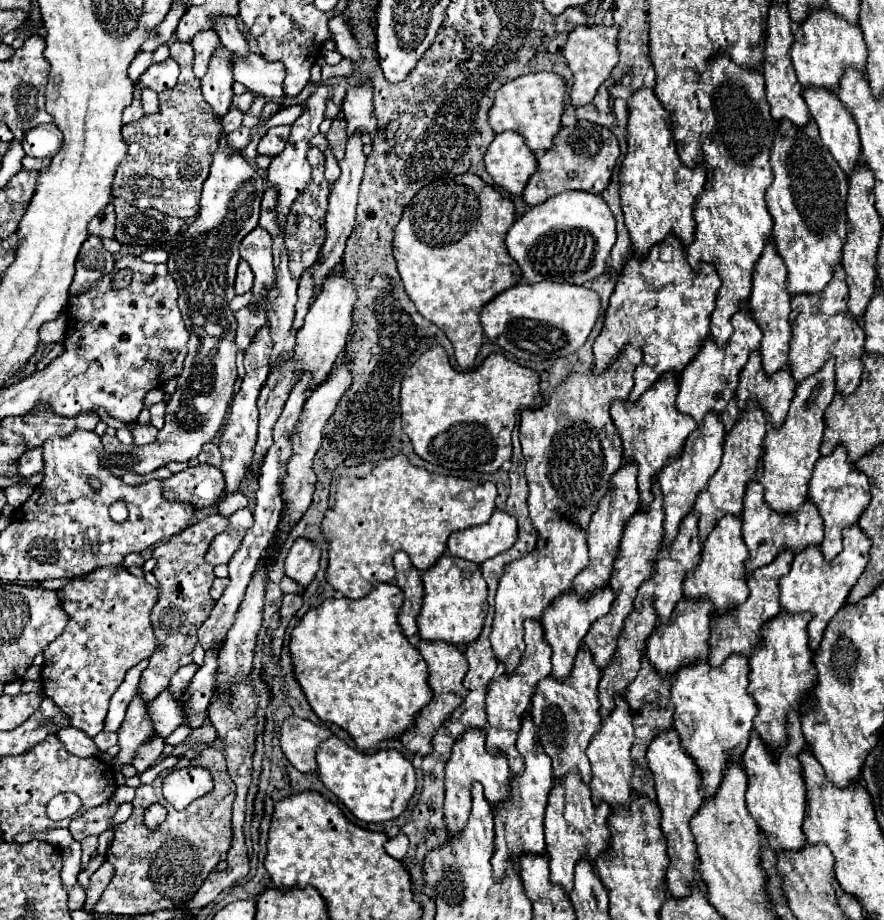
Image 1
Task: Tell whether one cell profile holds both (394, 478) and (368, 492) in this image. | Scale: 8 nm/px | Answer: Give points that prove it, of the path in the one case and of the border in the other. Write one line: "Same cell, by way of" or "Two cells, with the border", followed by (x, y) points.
Same cell, by way of (381, 484)

